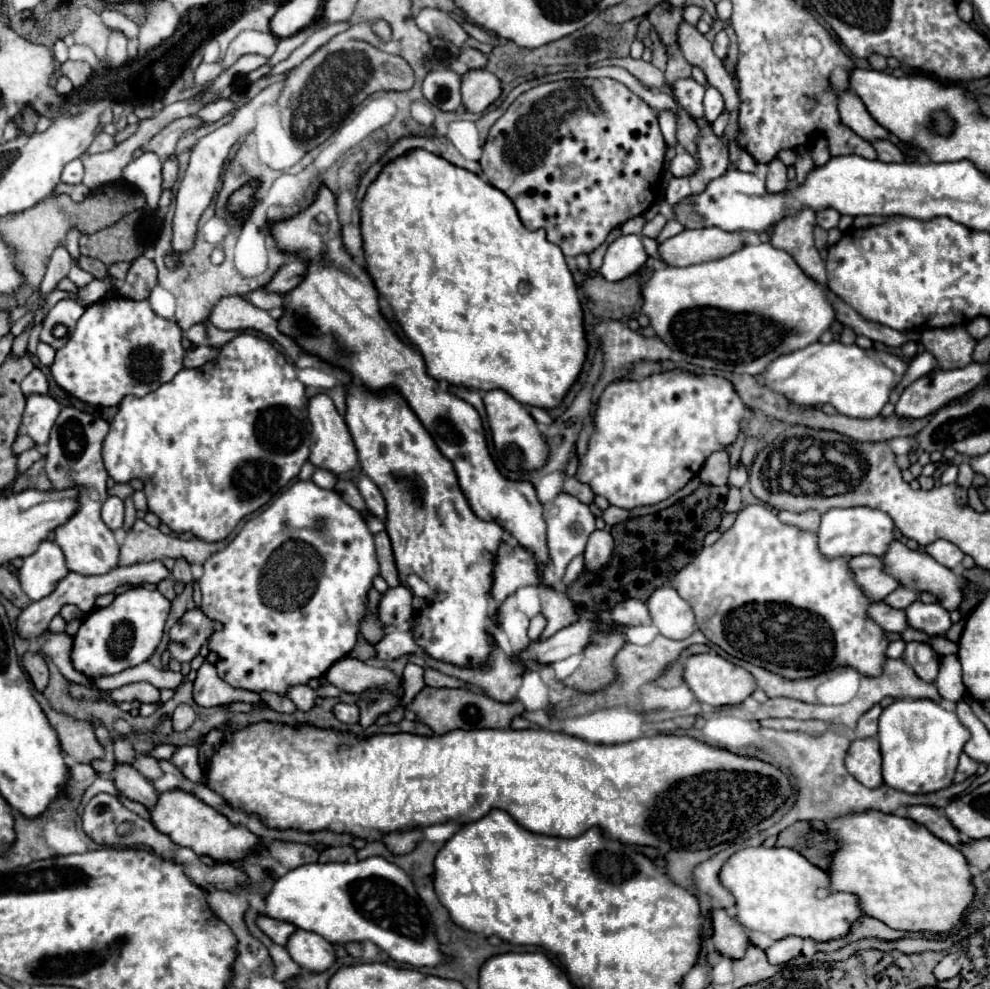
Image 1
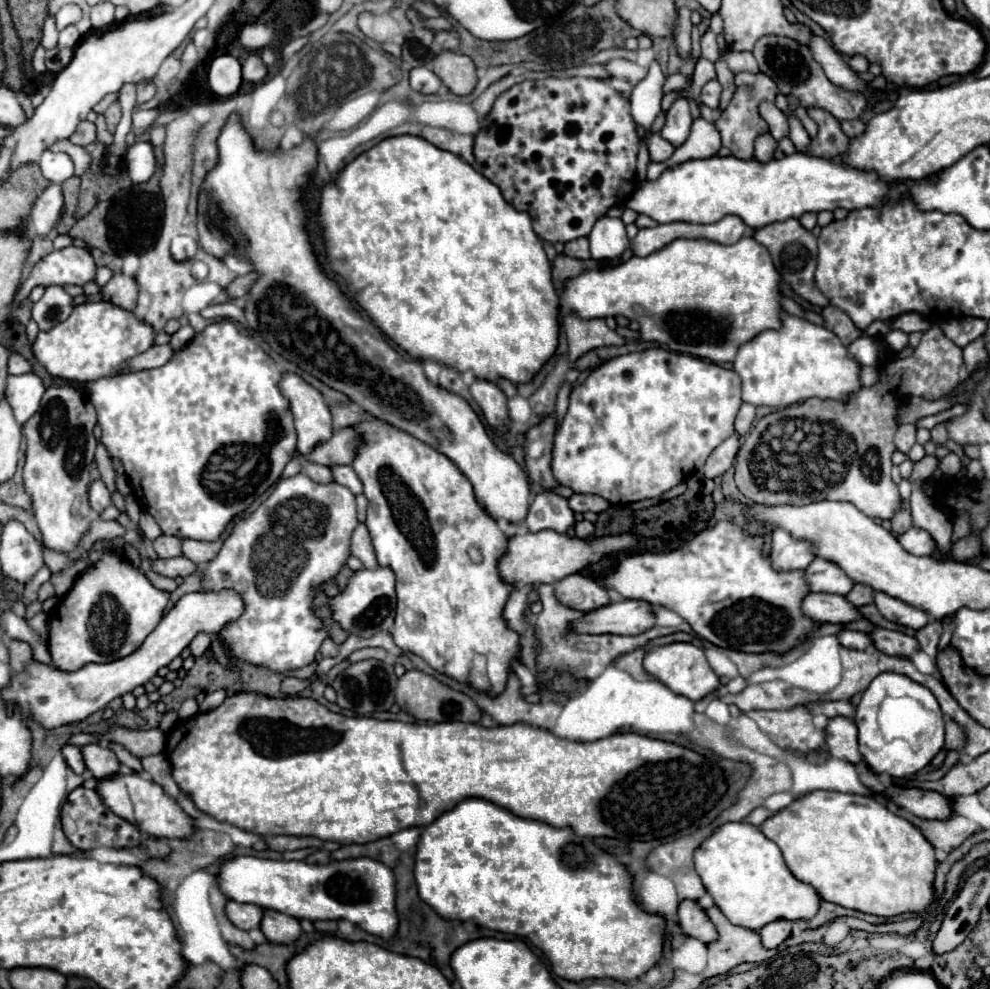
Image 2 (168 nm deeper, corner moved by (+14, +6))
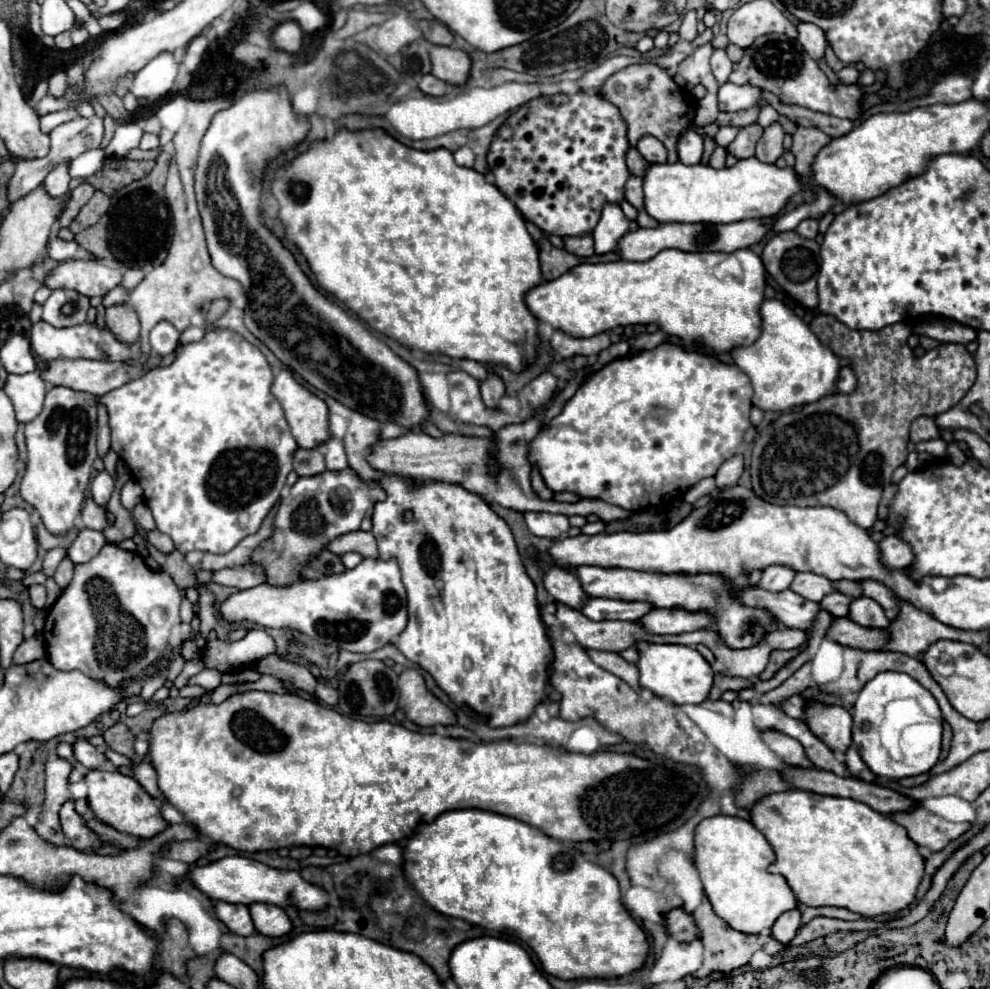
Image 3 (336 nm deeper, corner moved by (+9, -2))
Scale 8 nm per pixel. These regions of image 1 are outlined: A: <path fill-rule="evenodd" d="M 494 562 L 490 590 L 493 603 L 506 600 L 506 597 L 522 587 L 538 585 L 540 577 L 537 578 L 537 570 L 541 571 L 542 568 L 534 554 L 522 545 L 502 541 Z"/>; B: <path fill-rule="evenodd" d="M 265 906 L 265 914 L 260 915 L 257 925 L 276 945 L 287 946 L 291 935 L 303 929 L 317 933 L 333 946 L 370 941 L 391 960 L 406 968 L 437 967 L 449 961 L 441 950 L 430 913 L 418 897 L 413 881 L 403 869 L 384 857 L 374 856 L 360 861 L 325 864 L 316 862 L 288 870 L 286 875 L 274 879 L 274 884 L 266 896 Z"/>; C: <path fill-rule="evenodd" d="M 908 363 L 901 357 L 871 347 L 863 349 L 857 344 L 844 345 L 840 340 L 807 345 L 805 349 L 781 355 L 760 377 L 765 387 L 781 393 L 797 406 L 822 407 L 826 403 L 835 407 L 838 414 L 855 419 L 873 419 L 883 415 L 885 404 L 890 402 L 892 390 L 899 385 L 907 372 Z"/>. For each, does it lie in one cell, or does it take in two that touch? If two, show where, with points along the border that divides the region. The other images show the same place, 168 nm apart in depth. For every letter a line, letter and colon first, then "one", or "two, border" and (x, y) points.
A: one
B: two, border (265, 914), (290, 922), (297, 930)
C: one

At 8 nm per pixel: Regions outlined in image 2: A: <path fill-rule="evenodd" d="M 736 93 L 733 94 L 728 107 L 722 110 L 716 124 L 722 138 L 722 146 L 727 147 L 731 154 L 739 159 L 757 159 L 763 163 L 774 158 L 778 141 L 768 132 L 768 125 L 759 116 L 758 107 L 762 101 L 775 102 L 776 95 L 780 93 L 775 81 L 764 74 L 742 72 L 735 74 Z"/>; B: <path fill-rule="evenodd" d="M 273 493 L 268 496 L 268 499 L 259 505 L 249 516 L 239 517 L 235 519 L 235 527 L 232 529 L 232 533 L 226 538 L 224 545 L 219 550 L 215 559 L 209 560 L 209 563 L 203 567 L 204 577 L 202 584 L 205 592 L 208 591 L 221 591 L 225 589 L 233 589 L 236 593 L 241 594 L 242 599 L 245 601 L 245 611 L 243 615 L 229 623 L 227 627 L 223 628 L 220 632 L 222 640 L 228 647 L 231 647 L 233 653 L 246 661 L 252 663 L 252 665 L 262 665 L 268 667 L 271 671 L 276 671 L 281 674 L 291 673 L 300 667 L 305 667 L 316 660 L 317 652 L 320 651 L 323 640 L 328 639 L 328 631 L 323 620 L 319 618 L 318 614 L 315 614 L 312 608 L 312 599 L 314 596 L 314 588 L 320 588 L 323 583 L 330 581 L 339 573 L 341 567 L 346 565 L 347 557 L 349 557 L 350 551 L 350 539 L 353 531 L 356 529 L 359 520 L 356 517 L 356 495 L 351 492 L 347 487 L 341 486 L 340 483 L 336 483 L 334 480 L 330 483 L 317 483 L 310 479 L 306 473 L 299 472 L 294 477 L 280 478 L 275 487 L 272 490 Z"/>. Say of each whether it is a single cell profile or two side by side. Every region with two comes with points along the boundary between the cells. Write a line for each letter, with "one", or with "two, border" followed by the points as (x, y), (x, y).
A: two, border (768, 132), (761, 132), (754, 139), (754, 157)
B: one

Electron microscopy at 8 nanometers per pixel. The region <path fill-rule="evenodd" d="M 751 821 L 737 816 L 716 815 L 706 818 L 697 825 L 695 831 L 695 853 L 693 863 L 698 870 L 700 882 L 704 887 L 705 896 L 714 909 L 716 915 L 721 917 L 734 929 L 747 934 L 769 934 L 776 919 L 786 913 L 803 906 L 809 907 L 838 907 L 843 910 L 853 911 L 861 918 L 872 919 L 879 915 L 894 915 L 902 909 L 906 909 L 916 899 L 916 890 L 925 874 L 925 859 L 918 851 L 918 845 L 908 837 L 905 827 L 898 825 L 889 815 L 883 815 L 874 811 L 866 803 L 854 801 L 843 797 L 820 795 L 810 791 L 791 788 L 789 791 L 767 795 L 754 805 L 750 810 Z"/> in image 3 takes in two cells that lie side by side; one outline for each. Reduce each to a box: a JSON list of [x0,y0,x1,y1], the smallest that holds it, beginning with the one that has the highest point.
[[749,788,925,919],[693,814,800,934]]

